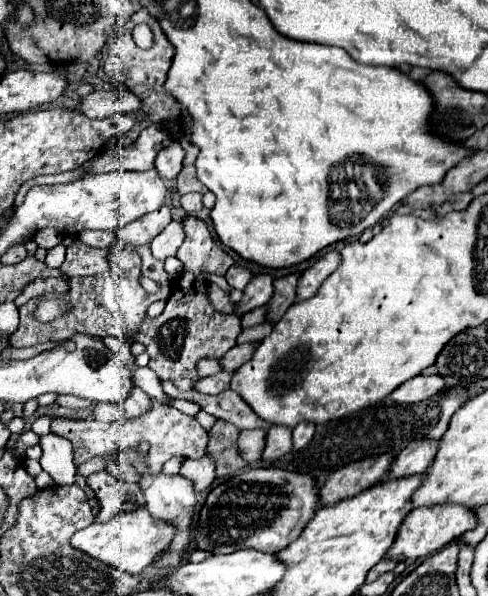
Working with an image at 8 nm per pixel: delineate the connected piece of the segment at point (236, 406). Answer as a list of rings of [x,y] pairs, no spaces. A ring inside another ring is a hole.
[[[161,380],[161,382],[164,393],[169,397],[192,400],[202,410],[212,414],[214,418],[222,418],[240,430],[244,430],[244,428],[264,428],[266,430],[270,426],[268,422],[258,418],[254,414],[254,410],[234,390],[224,390],[216,396],[206,396],[195,390],[180,391],[169,380]]]

